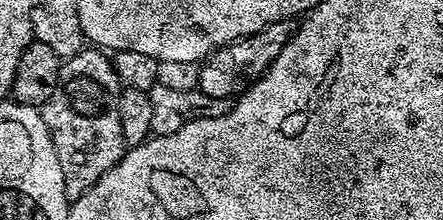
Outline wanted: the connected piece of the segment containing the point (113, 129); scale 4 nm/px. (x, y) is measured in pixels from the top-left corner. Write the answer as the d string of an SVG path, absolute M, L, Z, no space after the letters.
M87 47L62 61L56 87L41 111L56 147L56 157L60 159L60 171L64 171L67 198L82 195L126 154L128 146L124 131L120 131L123 88L113 60L97 47Z

